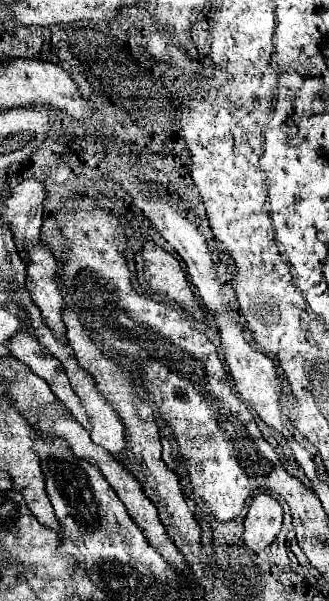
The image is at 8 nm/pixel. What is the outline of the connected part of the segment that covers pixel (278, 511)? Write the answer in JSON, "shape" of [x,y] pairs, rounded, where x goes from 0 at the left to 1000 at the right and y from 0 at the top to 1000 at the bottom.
{"shape":[[[784,822],[742,865],[742,902],[772,918],[796,918],[845,892],[857,875],[857,845],[821,822]]]}

